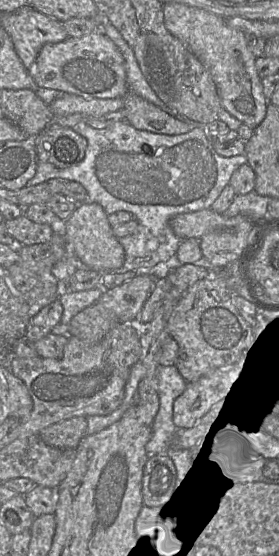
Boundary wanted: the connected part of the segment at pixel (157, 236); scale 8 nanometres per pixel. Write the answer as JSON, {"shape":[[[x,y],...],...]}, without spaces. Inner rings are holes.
{"shape":[[[103,22],[96,30],[109,37],[123,55],[128,92],[186,122],[191,126],[191,130],[183,134],[157,134],[136,129],[126,120],[96,129],[82,120],[72,129],[87,140],[84,158],[67,168],[58,168],[51,163],[38,161],[36,173],[26,186],[37,185],[54,178],[77,181],[87,190],[86,202],[100,204],[108,215],[121,210],[133,215],[138,222],[136,230],[128,236],[118,238],[125,251],[124,263],[120,268],[109,272],[150,272],[157,277],[164,269],[165,272],[169,272],[183,264],[212,268],[202,257],[199,241],[195,238],[181,241],[170,228],[169,220],[181,213],[210,209],[223,188],[229,184],[232,173],[247,163],[247,157],[245,153],[231,157],[219,155],[204,128],[206,125],[194,122],[169,108],[156,95],[143,76],[133,50],[119,31],[110,22]]]}

